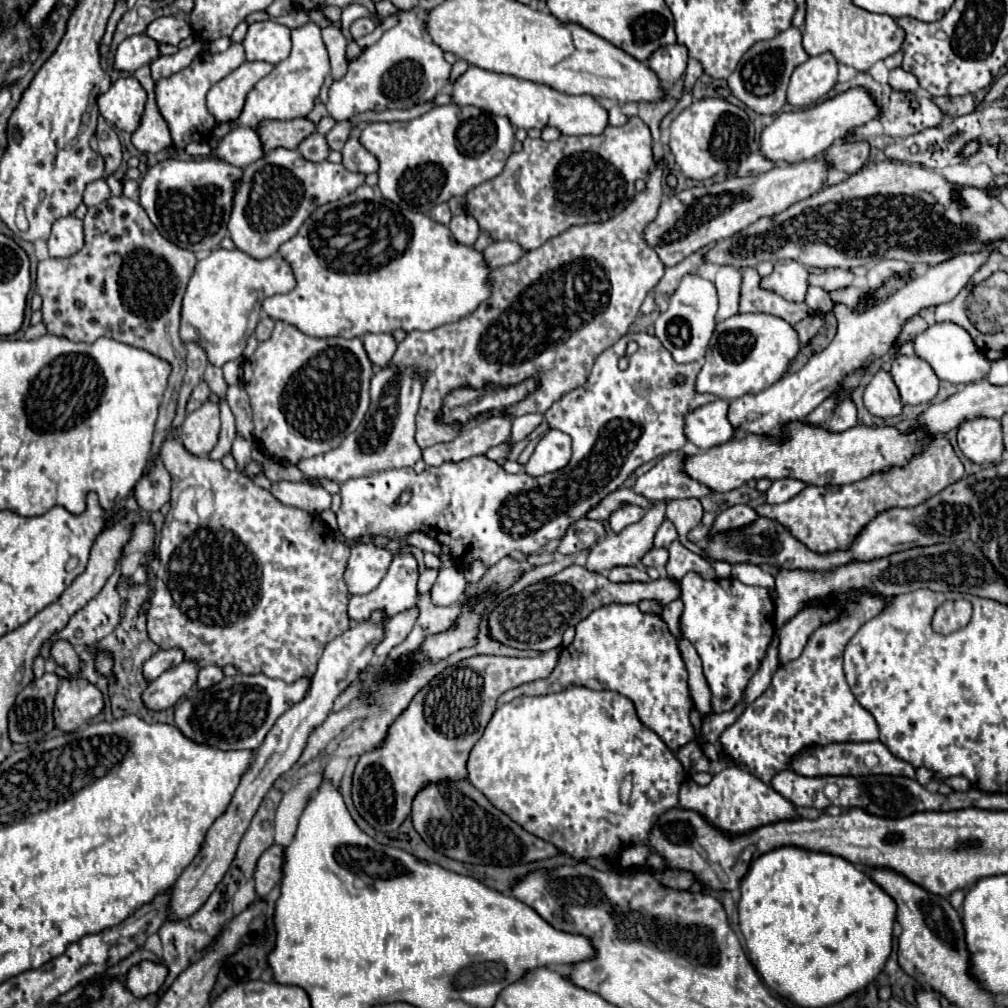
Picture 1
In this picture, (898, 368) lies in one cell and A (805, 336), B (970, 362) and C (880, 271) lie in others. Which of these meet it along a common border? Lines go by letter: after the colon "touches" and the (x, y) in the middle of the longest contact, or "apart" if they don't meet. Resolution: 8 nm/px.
A: apart
B: touches (929, 366)
C: apart

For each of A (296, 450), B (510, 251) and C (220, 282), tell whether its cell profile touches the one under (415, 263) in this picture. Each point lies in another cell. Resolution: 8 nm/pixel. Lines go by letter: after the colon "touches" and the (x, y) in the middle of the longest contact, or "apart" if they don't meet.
A: touches (315, 336)
B: touches (487, 260)
C: touches (284, 292)

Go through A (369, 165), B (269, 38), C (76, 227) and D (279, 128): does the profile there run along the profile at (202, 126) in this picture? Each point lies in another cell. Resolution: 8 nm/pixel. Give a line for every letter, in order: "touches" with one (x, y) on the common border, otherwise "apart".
A: apart
B: touches (244, 51)
C: apart
D: apart

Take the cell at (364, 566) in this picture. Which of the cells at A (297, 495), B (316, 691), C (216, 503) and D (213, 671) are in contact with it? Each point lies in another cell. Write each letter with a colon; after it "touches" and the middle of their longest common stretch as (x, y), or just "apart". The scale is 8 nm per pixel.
A: apart
B: apart
C: touches (344, 570)
D: apart

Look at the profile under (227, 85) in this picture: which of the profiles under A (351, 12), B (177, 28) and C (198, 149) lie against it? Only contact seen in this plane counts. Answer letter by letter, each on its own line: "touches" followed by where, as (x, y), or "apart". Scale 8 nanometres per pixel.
A: apart
B: apart
C: apart

